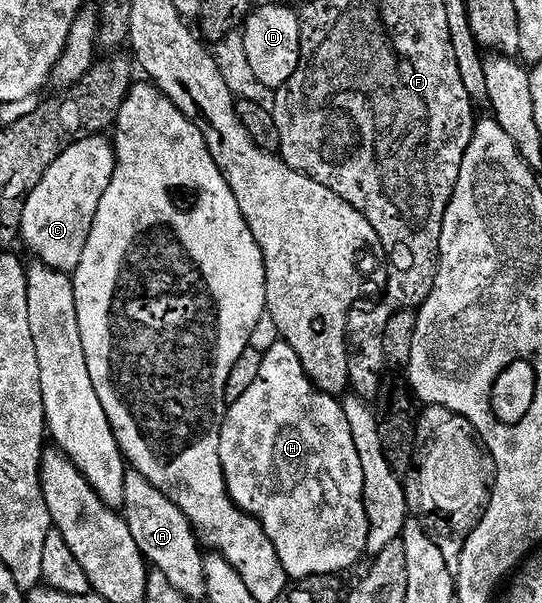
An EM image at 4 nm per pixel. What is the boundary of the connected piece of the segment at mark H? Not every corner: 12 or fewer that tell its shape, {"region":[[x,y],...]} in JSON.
{"region":[[285,342],[227,408],[221,469],[292,580],[367,555],[342,402]]}

